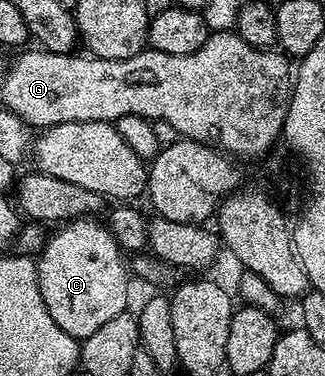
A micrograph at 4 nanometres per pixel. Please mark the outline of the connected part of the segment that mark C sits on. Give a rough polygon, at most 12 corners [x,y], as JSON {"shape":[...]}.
{"shape":[[97,217],[47,237],[48,316],[92,336],[127,313],[132,278]]}

